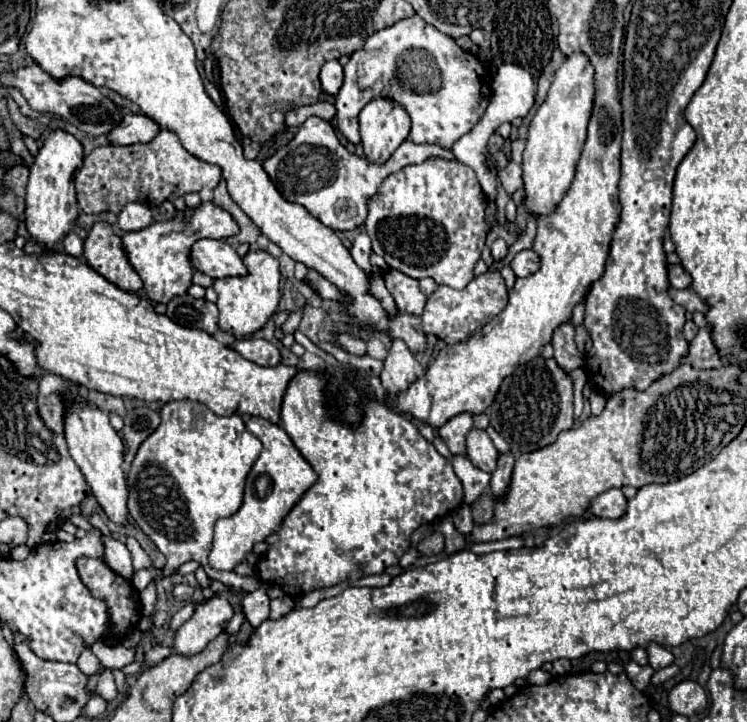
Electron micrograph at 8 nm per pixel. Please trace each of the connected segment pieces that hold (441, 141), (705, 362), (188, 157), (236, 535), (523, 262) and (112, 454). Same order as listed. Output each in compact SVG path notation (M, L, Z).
M419 16L403 18L401 22L375 32L369 36L361 50L353 52L349 62L345 64L345 82L335 96L335 108L337 108L337 128L341 134L353 142L359 144L359 112L377 98L389 98L403 106L411 118L411 132L409 140L415 144L437 144L443 148L451 148L453 142L457 142L463 134L473 130L473 126L483 118L491 88L483 84L487 80L485 68L479 64L475 56L465 52L455 44L455 40L437 28L425 24Z
M711 326L699 328L697 336L689 344L687 358L693 368L721 368L723 366L719 358L719 350L711 338Z
M161 130L151 142L147 144L131 144L131 146L97 146L89 156L85 156L81 170L75 176L77 188L77 202L85 214L101 214L101 212L115 212L119 214L127 202L141 202L147 206L159 206L163 202L173 202L175 198L187 192L199 192L203 186L215 188L221 182L221 168L209 162L199 160L197 156L189 154L175 132Z
M253 416L247 422L247 430L261 440L263 452L247 476L243 506L233 516L221 518L215 524L215 540L213 550L209 552L209 566L217 570L233 570L239 562L245 560L245 556L257 542L263 542L269 534L277 532L285 514L317 480L317 474L293 446L291 438L281 426Z
M523 250L511 260L511 268L515 276L529 276L537 270L537 254L533 250Z
M89 402L73 404L65 416L65 440L75 464L81 468L83 476L87 478L93 496L97 498L99 506L105 510L107 518L119 526L129 524L129 510L127 510L129 486L127 486L127 474L123 470L125 448L121 438L109 424L109 416L97 408L91 408Z

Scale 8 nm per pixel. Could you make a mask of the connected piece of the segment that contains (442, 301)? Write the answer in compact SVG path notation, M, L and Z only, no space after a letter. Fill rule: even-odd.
M489 270L477 278L473 278L465 290L453 290L449 286L439 286L425 304L421 314L421 328L425 334L435 334L447 344L457 344L469 340L473 332L479 332L485 324L489 324L505 306L507 306L509 290L505 286L499 270Z

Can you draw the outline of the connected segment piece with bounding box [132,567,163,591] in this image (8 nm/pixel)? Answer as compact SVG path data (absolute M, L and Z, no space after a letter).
M142 569L136 571L132 577L132 585L138 590L142 591L152 580L156 577L161 576L163 573L162 569Z

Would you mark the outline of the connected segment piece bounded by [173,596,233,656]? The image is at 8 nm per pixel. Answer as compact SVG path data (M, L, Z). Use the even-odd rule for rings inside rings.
M215 596L197 606L195 614L175 632L173 648L183 656L195 656L215 640L233 618L233 608L225 596Z

